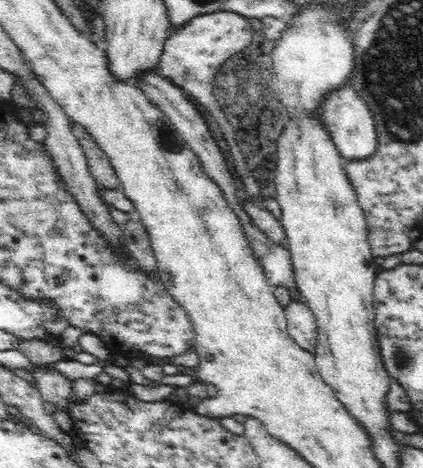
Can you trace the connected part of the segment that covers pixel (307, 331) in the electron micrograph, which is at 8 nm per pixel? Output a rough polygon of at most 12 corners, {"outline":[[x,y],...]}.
{"outline":[[301,301],[283,309],[289,336],[312,352],[317,333],[314,314]]}

